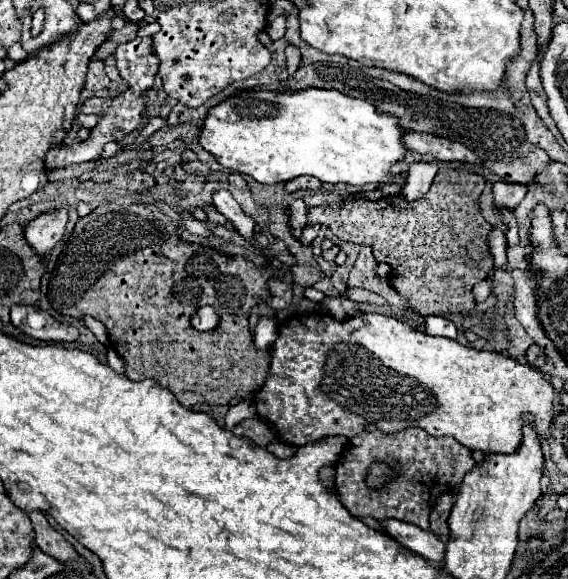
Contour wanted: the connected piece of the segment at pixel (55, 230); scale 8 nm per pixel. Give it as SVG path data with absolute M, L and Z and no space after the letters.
M60 208L54 212L40 214L26 226L24 236L28 244L36 250L36 254L48 254L60 242L66 228L66 220L68 208Z

